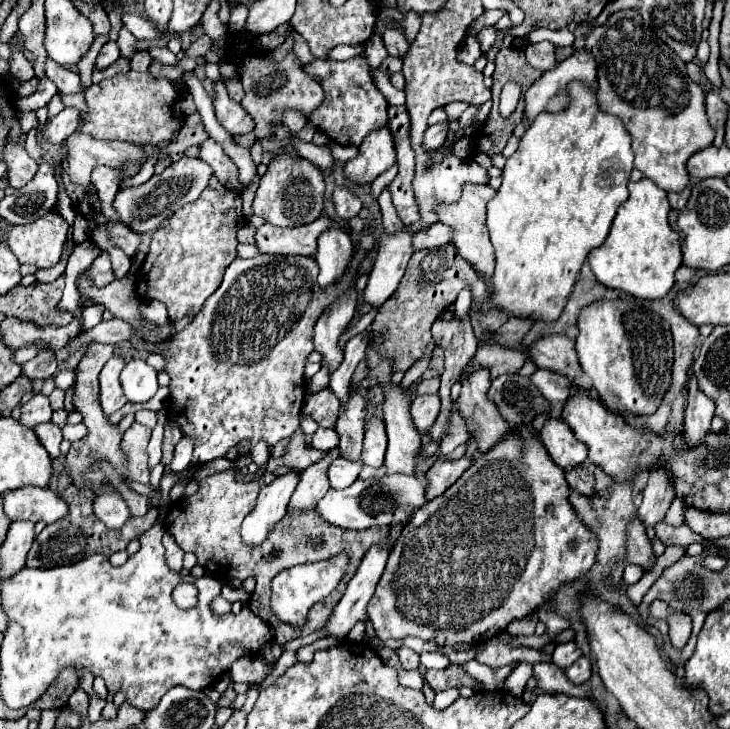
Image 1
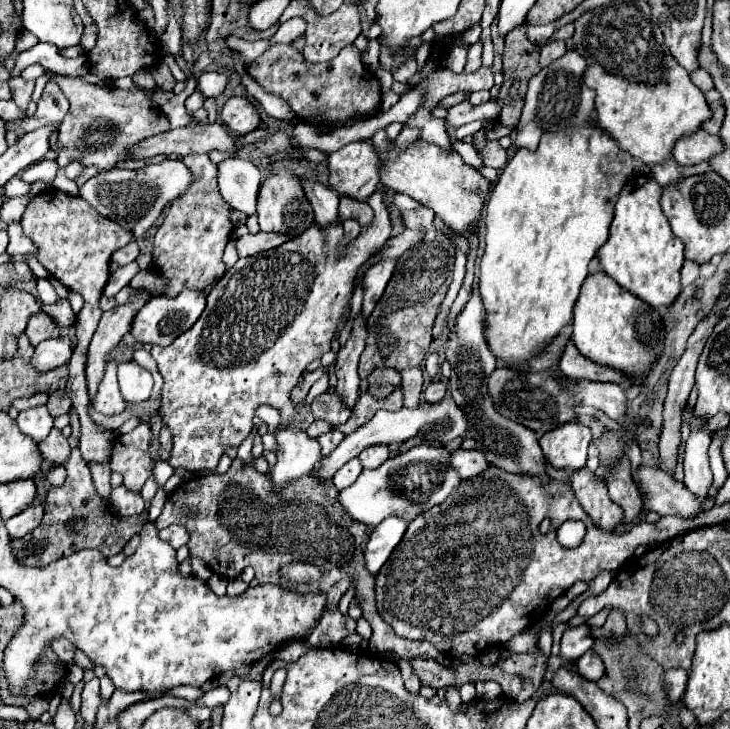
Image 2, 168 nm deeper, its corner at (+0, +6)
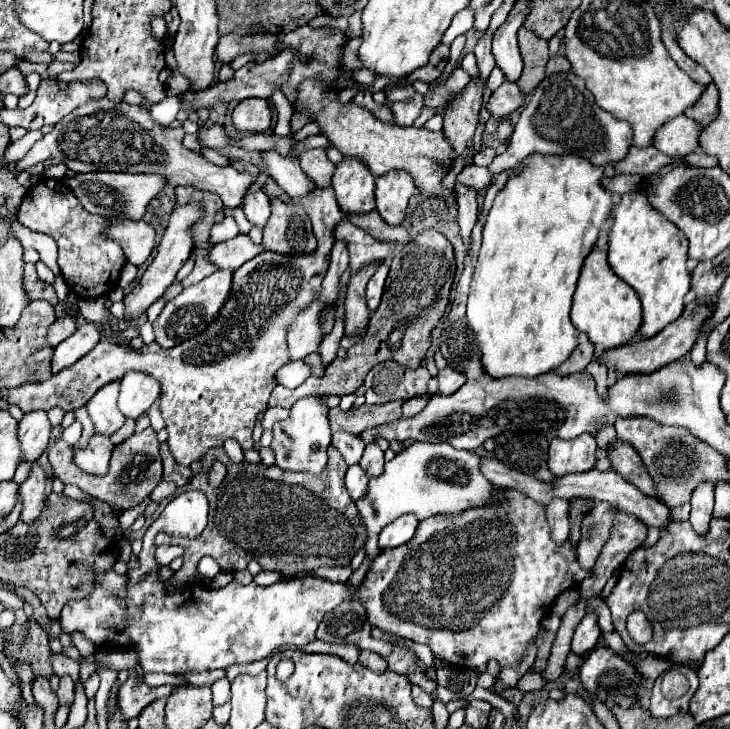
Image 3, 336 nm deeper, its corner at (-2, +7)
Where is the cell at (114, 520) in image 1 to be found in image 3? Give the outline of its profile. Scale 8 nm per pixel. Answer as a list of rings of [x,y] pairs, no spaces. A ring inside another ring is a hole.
[[[94,434],[84,450],[74,448],[74,462],[84,470],[94,476],[104,476],[110,466],[110,456],[112,456],[114,444],[110,442],[108,436]]]

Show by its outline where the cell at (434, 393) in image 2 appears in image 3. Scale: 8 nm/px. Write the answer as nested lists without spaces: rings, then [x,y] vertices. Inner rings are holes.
[[[444,368],[438,372],[438,396],[448,396],[454,394],[462,384],[466,382],[464,374],[454,370],[454,368]]]

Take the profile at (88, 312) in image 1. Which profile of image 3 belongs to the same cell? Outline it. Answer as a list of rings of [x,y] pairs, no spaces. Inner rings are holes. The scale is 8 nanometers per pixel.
[[[110,220],[108,226],[108,236],[116,240],[124,254],[126,260],[137,267],[147,260],[154,248],[154,230],[146,222],[134,222],[134,220]],[[142,256],[142,258],[136,258]]]

